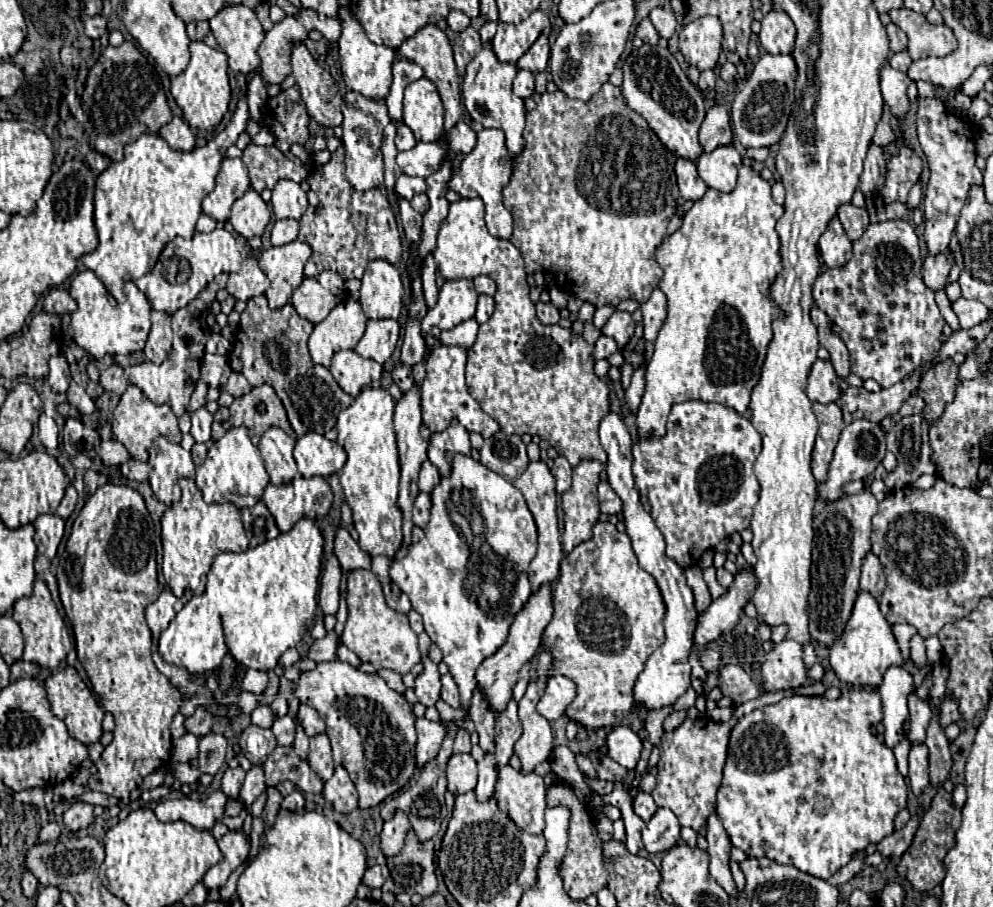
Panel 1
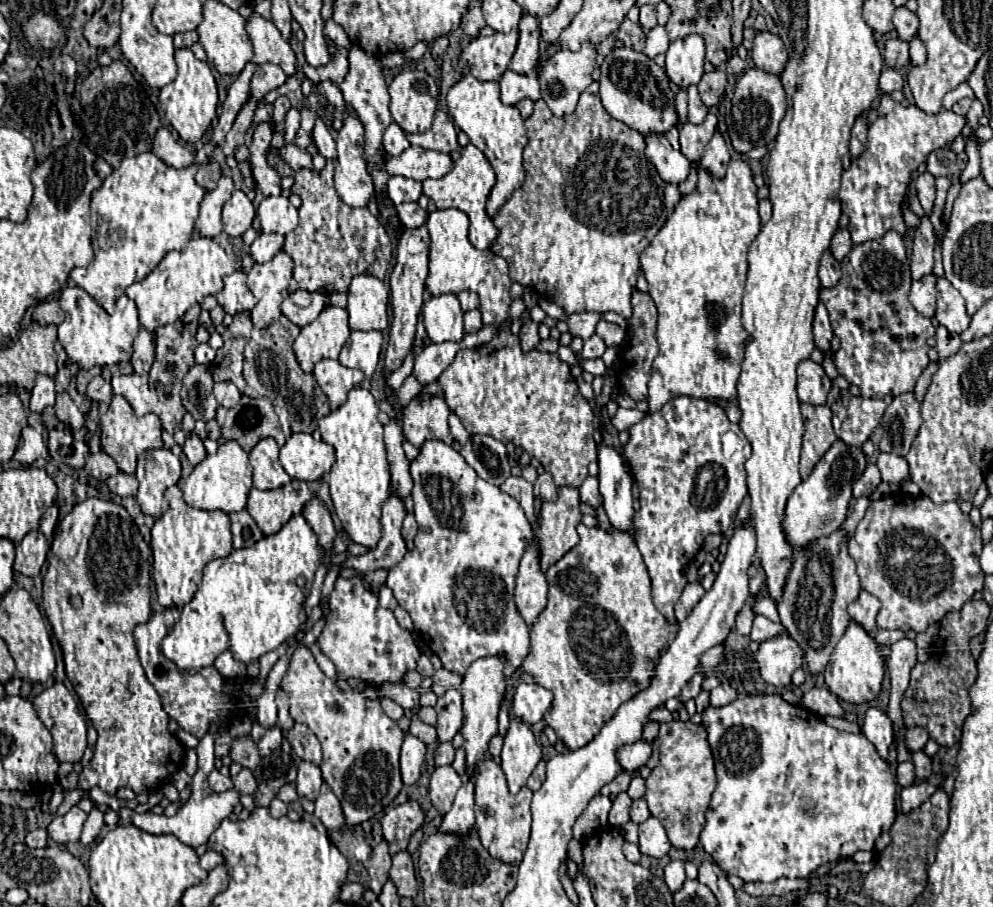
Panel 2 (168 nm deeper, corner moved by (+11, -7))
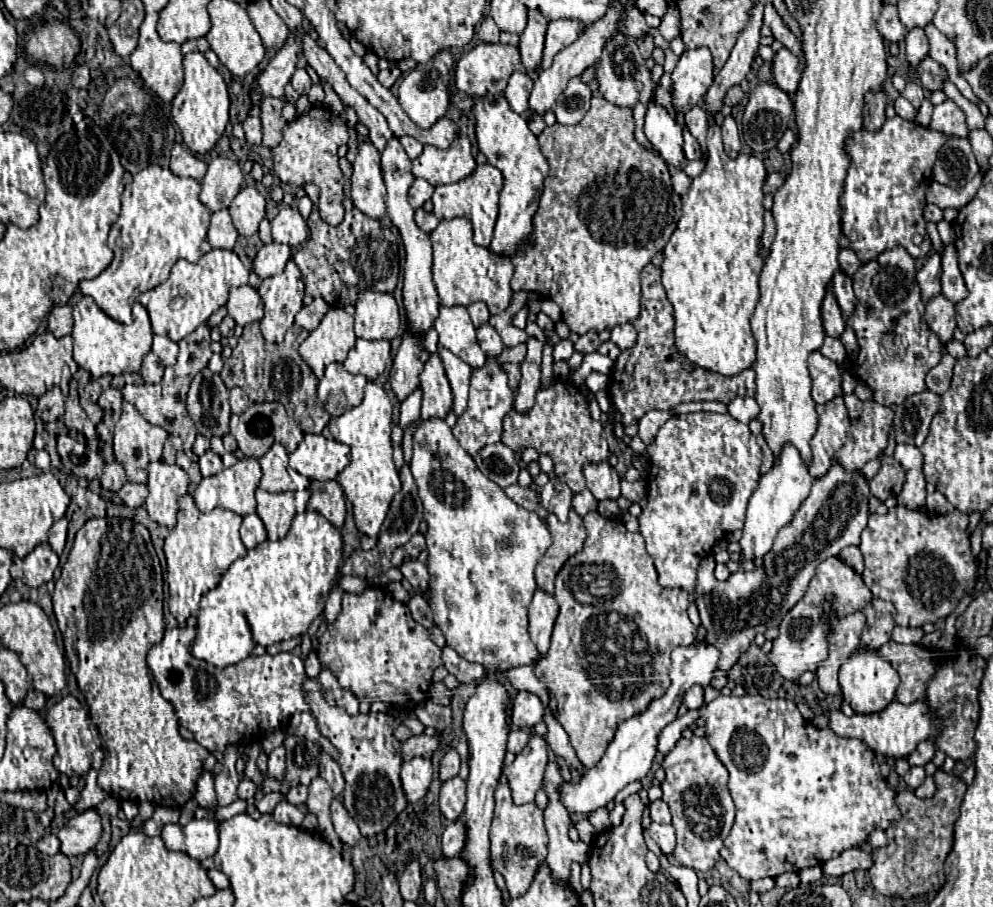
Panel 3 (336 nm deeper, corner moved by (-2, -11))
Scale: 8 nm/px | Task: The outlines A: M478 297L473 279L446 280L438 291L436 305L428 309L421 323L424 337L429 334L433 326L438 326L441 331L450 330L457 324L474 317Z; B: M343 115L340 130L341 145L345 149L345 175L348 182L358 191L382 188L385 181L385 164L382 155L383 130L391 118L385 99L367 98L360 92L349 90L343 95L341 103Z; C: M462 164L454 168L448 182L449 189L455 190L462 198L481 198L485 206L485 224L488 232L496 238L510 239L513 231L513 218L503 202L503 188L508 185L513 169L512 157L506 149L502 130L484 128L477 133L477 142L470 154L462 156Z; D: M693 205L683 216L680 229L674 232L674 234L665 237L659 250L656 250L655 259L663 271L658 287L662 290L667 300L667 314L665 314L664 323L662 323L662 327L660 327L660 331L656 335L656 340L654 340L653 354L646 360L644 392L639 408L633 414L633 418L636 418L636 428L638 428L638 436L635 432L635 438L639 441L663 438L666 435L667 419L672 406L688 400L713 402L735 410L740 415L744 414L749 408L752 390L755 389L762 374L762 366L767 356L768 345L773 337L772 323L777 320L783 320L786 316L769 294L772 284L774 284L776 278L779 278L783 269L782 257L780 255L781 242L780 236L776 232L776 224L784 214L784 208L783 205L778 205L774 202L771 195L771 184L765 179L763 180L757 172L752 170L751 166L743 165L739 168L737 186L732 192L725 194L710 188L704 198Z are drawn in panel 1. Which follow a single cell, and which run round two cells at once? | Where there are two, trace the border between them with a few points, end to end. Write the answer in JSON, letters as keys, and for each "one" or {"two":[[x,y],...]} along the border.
{"A":"one","B":"one","C":"one","D":"one"}

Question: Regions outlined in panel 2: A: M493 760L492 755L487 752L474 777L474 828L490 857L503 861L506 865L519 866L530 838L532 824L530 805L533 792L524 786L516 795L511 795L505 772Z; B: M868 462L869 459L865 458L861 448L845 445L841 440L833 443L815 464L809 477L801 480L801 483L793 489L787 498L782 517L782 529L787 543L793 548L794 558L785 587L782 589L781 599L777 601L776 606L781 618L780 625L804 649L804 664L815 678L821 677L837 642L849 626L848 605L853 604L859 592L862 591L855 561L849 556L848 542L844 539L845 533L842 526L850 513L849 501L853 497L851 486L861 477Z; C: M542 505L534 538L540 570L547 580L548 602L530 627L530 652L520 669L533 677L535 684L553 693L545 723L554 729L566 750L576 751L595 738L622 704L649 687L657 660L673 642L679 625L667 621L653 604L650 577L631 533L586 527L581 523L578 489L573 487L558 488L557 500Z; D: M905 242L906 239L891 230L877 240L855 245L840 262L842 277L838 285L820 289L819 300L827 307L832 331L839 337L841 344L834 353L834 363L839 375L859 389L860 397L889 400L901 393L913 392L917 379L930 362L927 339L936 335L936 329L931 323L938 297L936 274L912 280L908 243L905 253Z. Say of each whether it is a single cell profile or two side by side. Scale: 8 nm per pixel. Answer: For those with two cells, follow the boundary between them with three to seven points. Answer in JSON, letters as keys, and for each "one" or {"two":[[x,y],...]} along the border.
{"A":"one","B":{"two":[[841,528],[838,528],[826,537],[821,537],[808,548],[797,551],[794,554]]},"C":{"two":[[580,522],[575,528],[579,537],[578,542],[565,552],[545,573]]},"D":{"two":[[912,280],[909,287],[908,300],[919,313],[930,320]]}}

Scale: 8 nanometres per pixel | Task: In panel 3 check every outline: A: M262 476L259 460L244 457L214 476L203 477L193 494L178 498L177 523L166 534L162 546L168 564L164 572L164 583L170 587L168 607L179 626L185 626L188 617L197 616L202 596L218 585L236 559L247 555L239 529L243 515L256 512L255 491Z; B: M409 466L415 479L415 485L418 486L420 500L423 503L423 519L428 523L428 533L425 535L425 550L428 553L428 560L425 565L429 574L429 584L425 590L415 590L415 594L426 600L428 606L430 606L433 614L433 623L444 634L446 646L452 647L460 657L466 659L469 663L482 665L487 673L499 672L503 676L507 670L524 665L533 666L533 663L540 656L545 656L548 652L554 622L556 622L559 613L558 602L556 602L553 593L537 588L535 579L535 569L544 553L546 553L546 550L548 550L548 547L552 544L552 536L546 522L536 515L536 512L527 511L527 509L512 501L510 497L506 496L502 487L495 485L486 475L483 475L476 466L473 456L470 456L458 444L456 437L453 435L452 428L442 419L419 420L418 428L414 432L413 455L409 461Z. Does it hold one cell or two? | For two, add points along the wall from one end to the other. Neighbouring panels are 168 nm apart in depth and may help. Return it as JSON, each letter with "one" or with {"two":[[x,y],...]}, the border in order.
{"A":{"two":[[192,494],[191,497],[195,506],[203,512],[221,507],[233,510],[242,516]]},"B":{"two":[[537,588],[533,592],[528,605],[528,631],[531,641],[541,655]]}}

